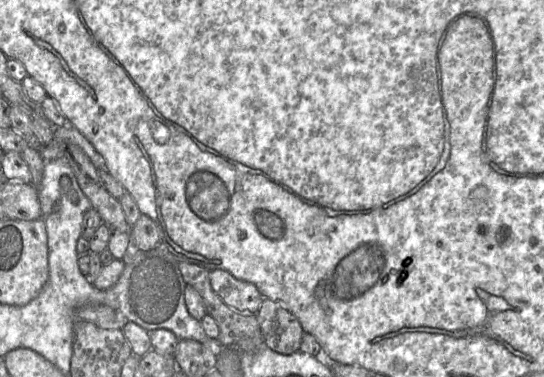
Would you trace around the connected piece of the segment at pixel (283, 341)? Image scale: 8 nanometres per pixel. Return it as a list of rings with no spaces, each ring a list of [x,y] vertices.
[[[264,298],[256,316],[267,347],[285,355],[300,351],[304,330],[297,317],[287,308]]]

